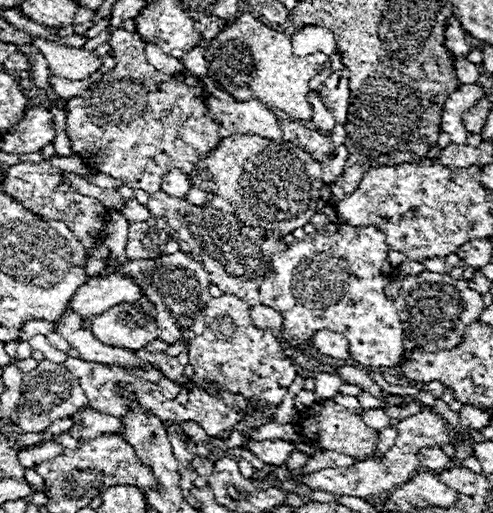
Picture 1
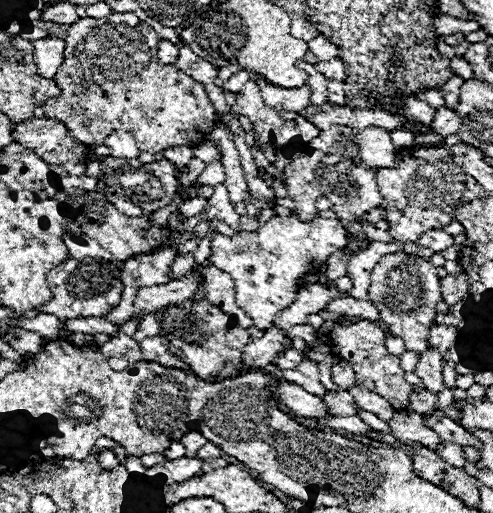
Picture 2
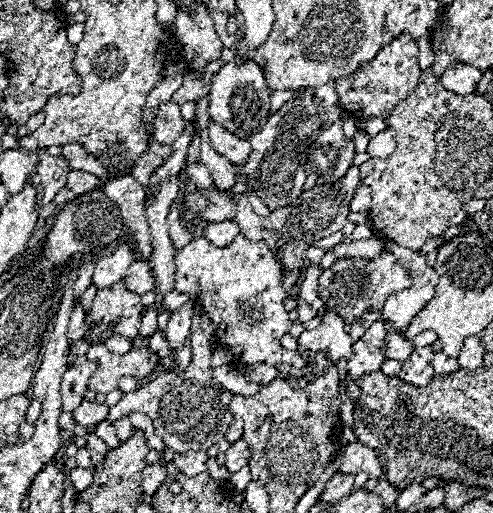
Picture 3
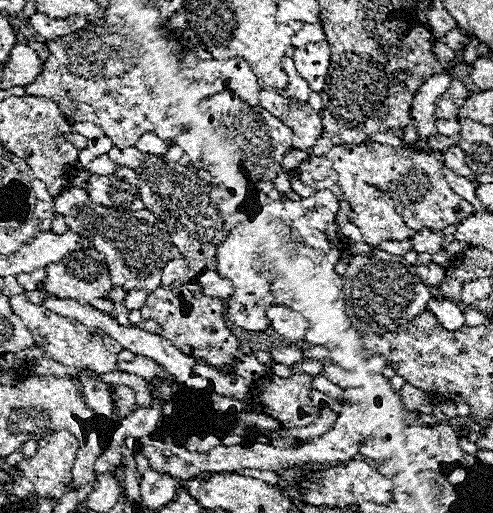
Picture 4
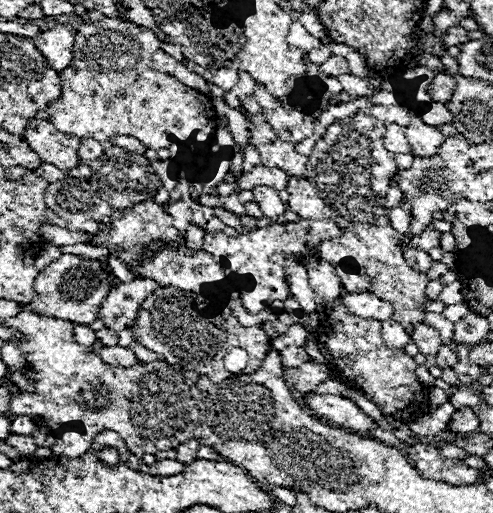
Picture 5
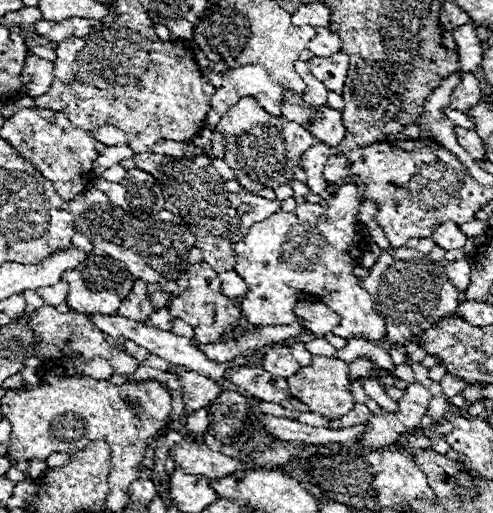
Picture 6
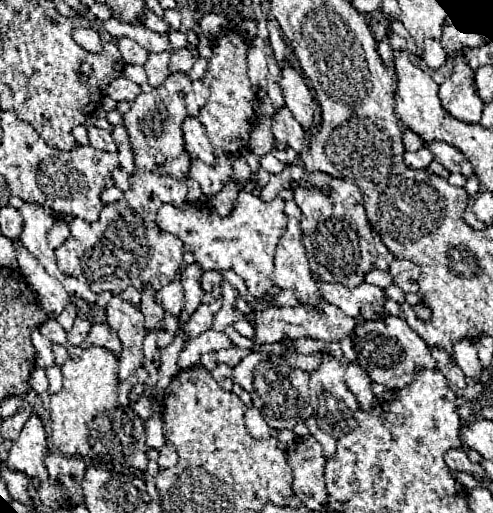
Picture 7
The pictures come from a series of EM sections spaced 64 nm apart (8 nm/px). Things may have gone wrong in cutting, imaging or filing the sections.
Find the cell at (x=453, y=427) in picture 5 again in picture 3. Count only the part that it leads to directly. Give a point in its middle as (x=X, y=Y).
(x=46, y=494)

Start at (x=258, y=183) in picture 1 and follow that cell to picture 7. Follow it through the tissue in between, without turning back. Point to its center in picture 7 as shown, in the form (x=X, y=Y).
(x=125, y=320)

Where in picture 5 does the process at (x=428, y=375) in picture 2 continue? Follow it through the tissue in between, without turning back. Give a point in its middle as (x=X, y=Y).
(x=428, y=339)

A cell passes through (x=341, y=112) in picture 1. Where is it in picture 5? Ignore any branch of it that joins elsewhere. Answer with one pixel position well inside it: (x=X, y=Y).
(x=336, y=66)

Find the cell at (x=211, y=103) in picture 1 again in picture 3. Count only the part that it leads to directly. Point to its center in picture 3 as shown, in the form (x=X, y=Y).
(x=398, y=310)

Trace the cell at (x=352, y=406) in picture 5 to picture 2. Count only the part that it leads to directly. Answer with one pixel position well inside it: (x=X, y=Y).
(x=302, y=402)

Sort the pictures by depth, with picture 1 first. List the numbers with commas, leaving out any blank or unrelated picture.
1, 4, 6, 3, 2, 7, 5

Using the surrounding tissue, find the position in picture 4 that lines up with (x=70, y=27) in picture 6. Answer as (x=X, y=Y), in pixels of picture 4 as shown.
(x=62, y=17)

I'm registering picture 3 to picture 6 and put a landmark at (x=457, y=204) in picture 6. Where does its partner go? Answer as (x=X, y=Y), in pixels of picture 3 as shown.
(x=269, y=472)

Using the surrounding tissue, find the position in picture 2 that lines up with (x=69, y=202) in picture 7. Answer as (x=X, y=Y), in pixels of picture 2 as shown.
(x=412, y=172)

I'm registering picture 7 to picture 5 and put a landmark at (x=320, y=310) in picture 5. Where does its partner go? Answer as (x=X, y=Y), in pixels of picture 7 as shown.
(x=231, y=167)

